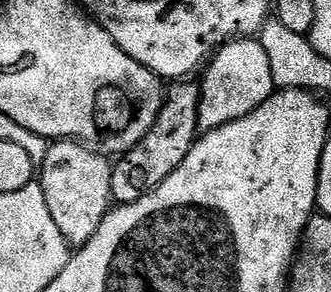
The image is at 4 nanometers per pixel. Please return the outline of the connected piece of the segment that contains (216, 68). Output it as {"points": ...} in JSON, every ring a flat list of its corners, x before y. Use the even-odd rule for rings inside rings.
{"points":[[237,38,225,42,209,60,205,71,204,79,199,84,198,111,198,129,204,133,233,122,234,119,244,118,276,91,270,72,270,59,260,41,255,38]]}

